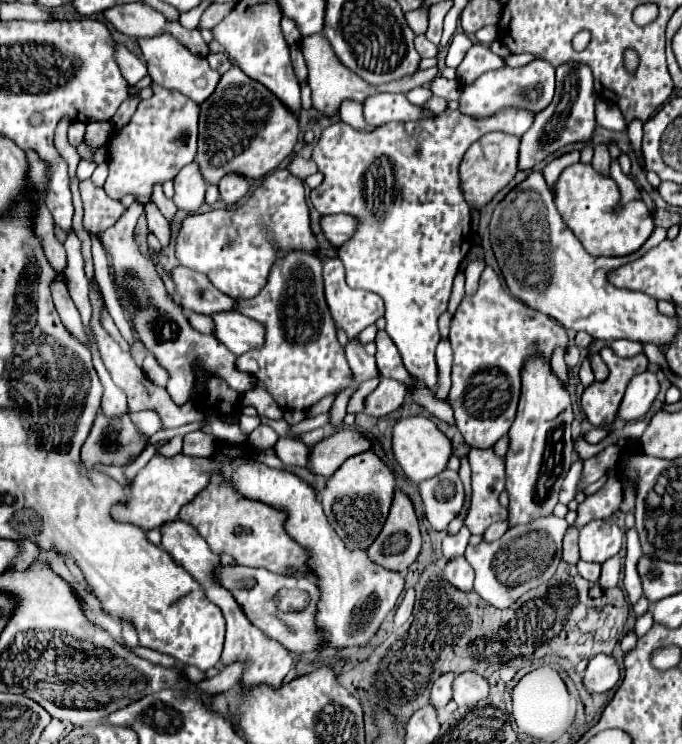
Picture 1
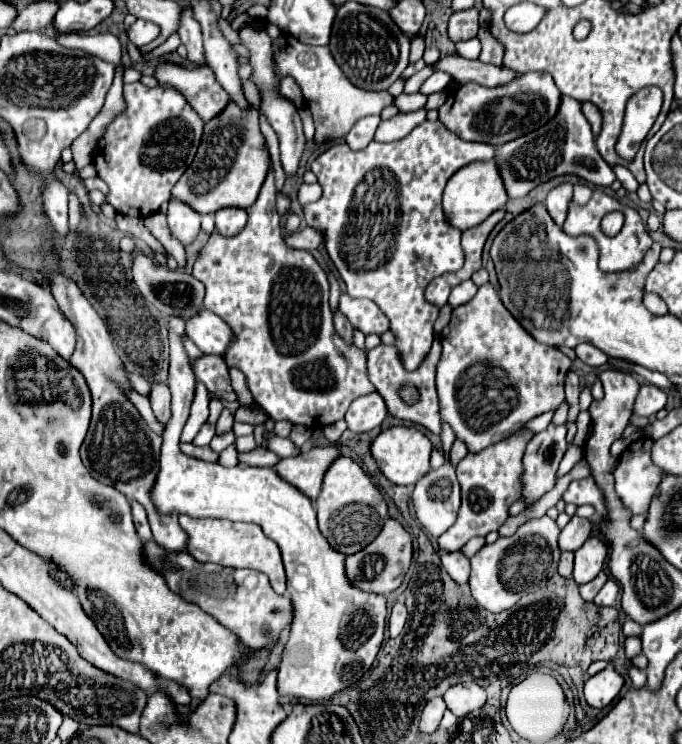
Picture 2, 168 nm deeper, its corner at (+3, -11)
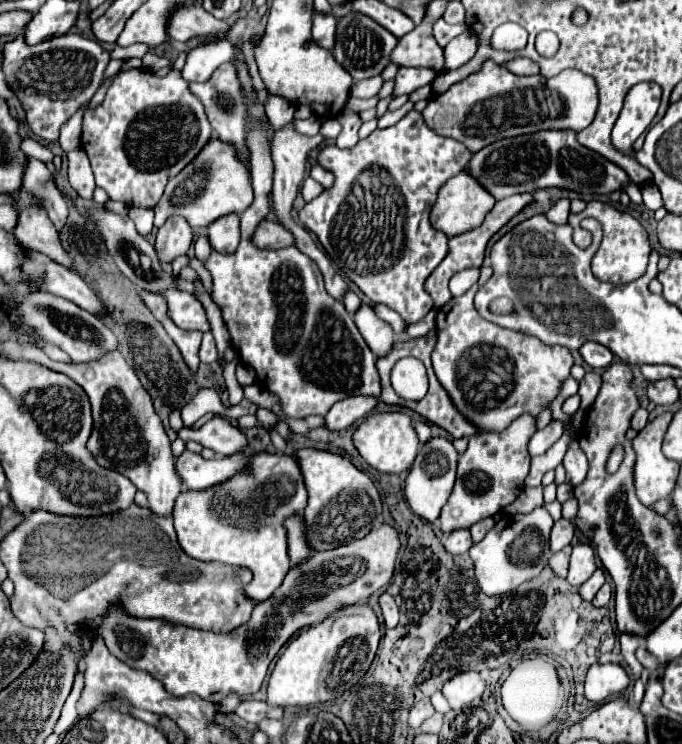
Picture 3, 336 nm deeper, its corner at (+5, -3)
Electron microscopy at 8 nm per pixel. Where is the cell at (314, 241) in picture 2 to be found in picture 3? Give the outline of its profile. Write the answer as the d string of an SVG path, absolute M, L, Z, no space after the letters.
M262 221L252 235L252 243L260 249L282 249L292 245L294 237L280 223Z

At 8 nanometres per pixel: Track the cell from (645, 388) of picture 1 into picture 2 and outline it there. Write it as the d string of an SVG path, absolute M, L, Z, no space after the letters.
M642 385L636 395L632 415L650 417L650 415L656 415L660 409L664 409L664 405L666 405L666 393L662 389L654 385Z

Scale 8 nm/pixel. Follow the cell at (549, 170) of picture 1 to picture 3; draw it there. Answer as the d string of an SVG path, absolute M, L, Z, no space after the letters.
M560 199L560 201L546 213L546 217L550 219L550 223L556 223L556 225L568 223L568 215L570 215L570 201L568 201L568 199Z

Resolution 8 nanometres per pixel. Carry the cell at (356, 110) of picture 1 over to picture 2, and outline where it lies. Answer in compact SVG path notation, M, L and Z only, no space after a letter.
M418 109L418 111L410 111L410 113L400 113L388 121L382 121L374 133L374 141L380 143L390 143L390 141L398 141L404 139L414 127L418 127L420 123L426 121L426 109Z

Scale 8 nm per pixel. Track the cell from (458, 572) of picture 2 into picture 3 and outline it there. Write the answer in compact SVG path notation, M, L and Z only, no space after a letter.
M452 531L448 537L444 537L444 547L446 547L446 551L452 553L452 555L466 553L466 551L472 547L470 531Z

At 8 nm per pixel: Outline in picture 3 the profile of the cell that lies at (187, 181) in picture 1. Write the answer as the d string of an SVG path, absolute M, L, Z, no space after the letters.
M180 217L168 219L166 225L158 229L156 243L154 243L160 263L172 263L176 257L186 255L188 247L192 245L192 237L194 235L186 219Z

